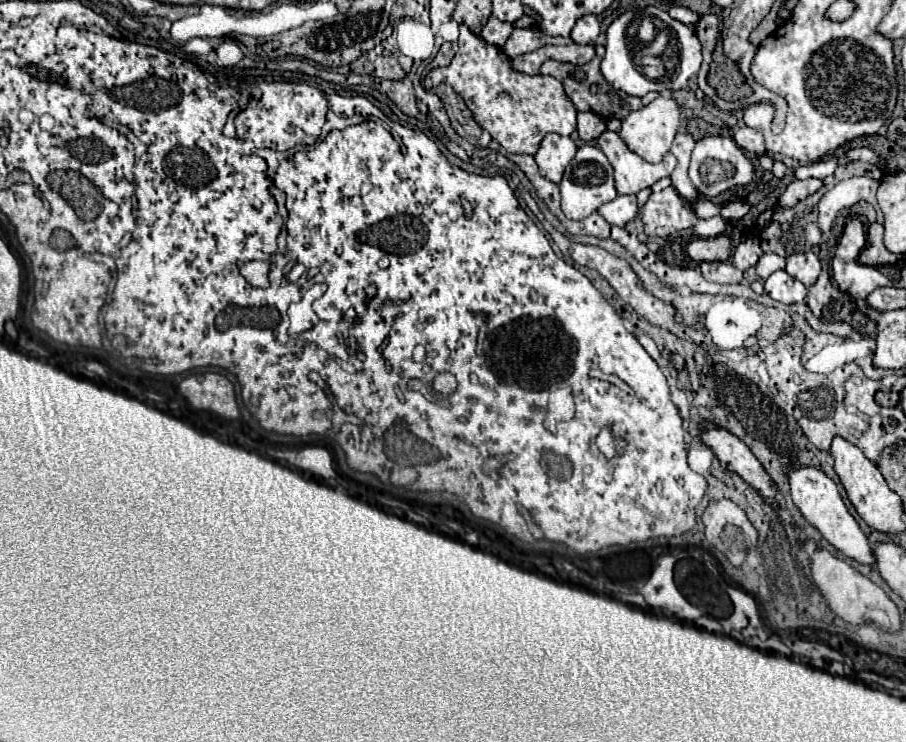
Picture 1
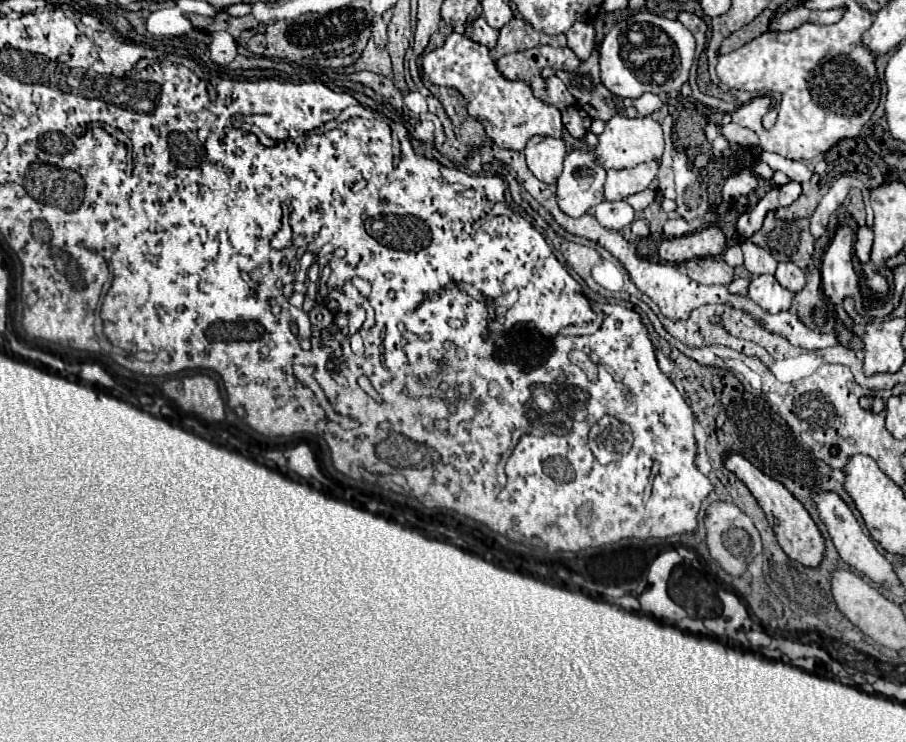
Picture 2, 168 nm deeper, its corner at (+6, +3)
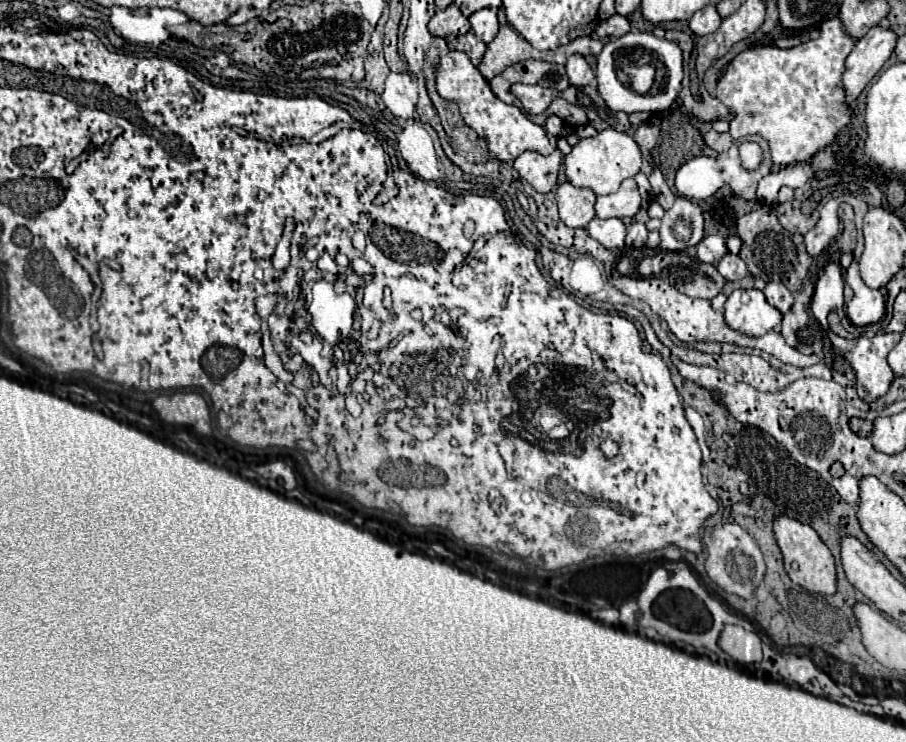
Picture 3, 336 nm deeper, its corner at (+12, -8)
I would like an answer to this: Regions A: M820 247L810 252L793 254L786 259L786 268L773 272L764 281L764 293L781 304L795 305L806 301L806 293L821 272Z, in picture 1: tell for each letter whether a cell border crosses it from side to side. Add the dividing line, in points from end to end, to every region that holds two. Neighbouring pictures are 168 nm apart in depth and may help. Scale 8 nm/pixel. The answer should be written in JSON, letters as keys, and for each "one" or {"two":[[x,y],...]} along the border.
{"A":{"two":[[784,268],[792,277],[801,281],[808,288]]}}

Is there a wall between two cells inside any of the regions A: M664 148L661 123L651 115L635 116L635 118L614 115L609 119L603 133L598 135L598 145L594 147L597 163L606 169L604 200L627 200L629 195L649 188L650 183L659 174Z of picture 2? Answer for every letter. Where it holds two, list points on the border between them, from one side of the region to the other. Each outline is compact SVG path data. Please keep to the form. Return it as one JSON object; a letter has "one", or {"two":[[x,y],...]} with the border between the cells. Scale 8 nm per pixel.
{"A":{"two":[[659,161],[648,160],[635,166],[608,168],[606,170]]}}

